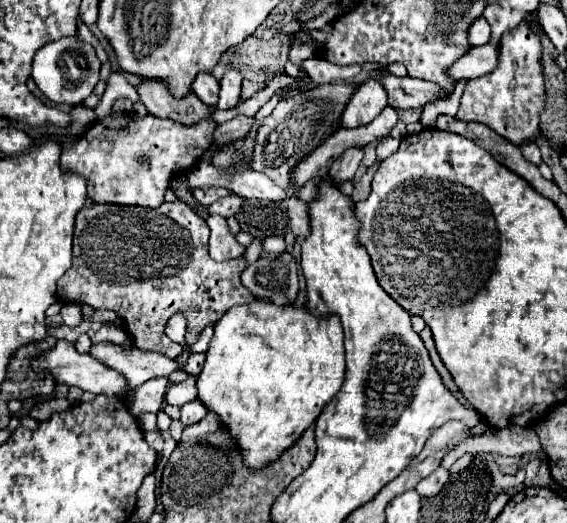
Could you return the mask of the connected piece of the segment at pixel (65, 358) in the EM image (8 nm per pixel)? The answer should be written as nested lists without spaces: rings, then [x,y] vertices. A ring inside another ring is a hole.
[[[59,340],[53,350],[43,352],[41,356],[37,356],[33,360],[33,368],[35,370],[49,370],[53,374],[53,378],[59,380],[61,384],[77,386],[77,388],[81,388],[85,392],[91,392],[91,394],[105,394],[105,396],[119,396],[121,398],[127,392],[131,392],[131,386],[127,384],[123,374],[119,374],[113,368],[107,368],[105,364],[99,364],[99,360],[95,360],[91,354],[75,352],[73,344],[65,342],[65,340]]]

